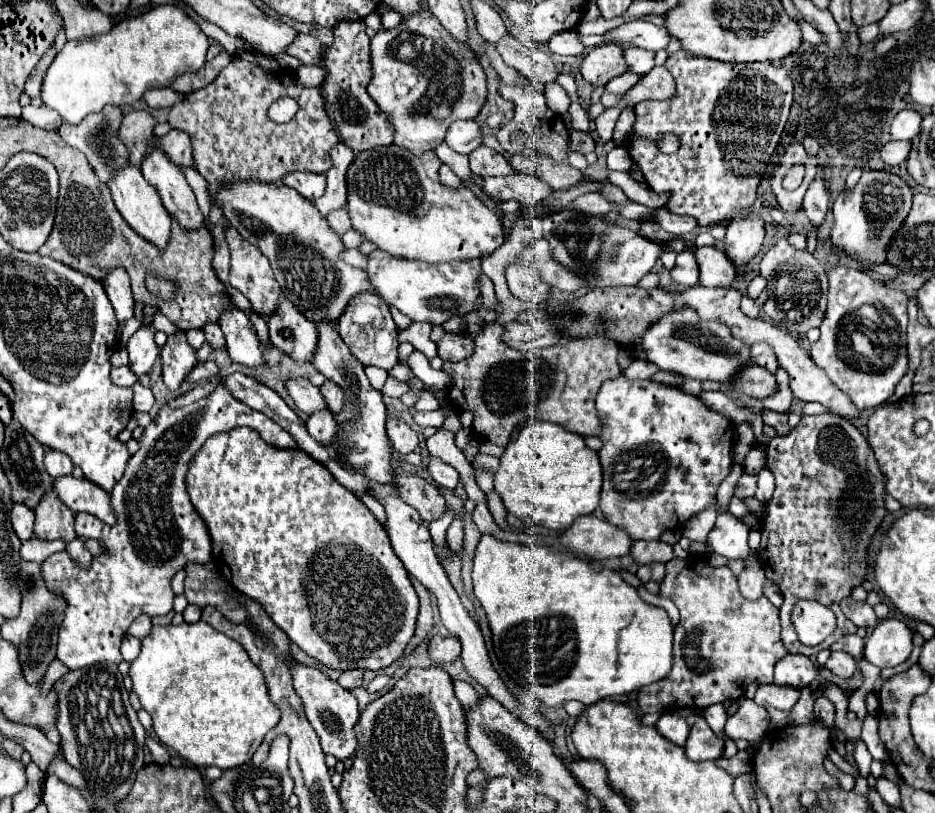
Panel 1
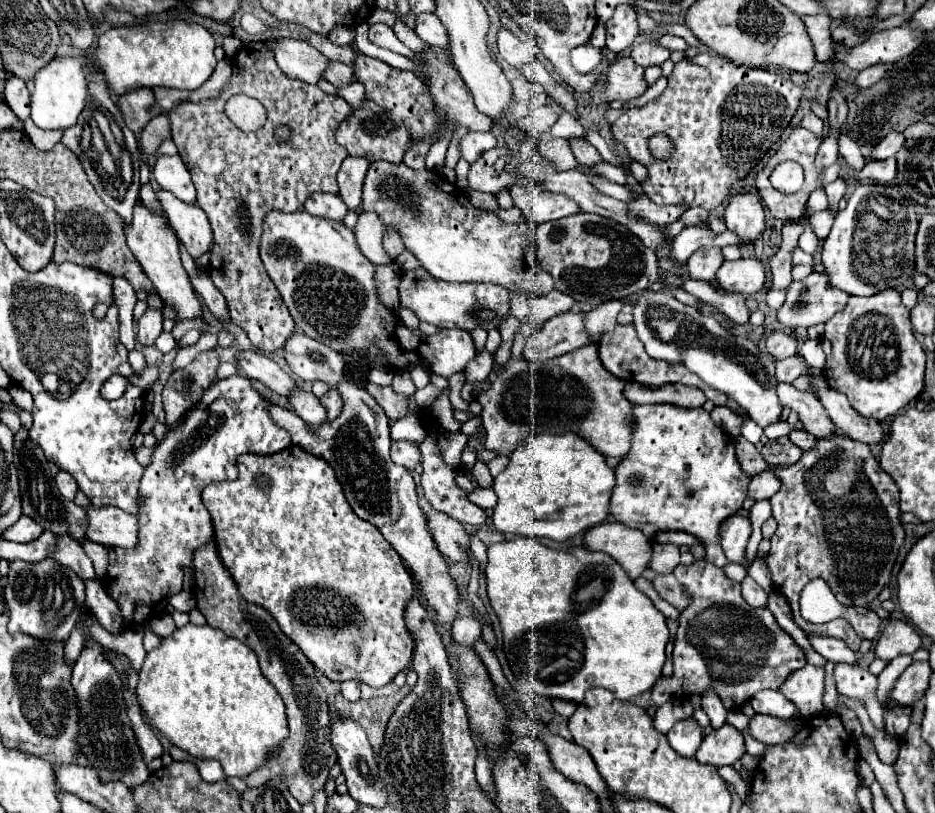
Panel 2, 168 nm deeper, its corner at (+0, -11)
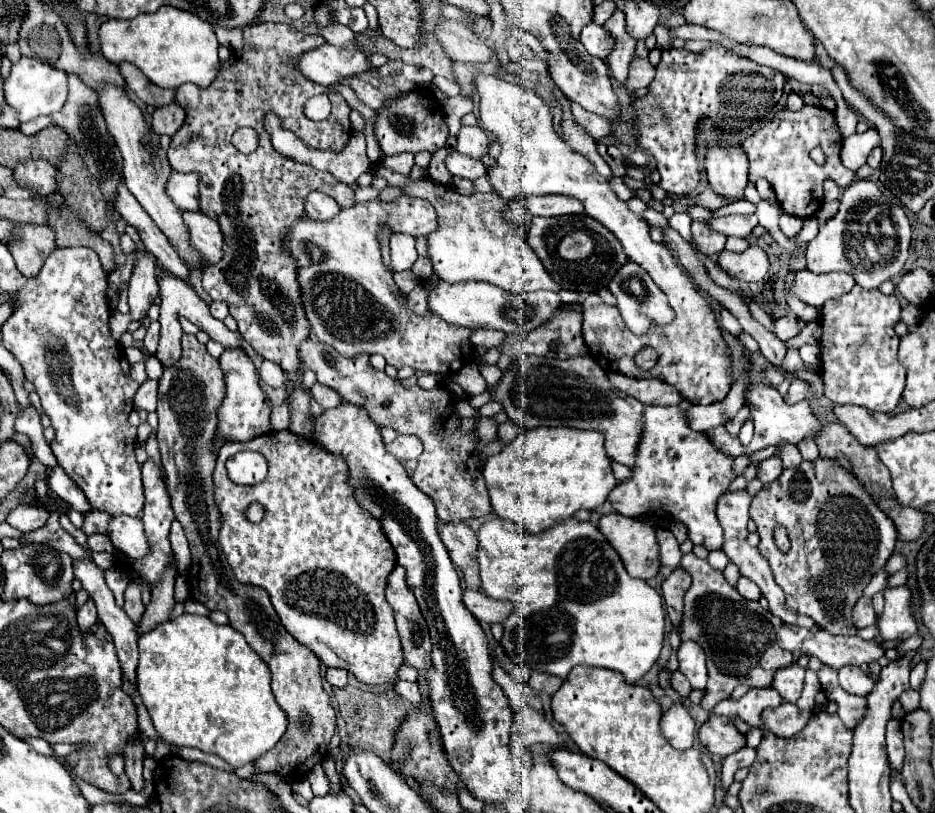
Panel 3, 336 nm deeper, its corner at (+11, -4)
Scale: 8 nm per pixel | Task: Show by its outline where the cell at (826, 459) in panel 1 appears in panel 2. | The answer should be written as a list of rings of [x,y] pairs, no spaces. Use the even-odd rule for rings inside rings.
[[[842,433],[822,437],[816,441],[816,447],[802,453],[800,461],[794,465],[772,465],[770,471],[780,479],[782,487],[778,493],[770,497],[772,503],[772,517],[778,521],[778,529],[772,535],[770,551],[766,555],[766,565],[772,575],[774,589],[782,593],[790,609],[794,613],[796,625],[808,635],[824,635],[842,639],[850,649],[858,651],[860,637],[852,629],[848,621],[834,619],[824,625],[812,625],[802,619],[798,609],[798,597],[804,585],[814,579],[822,577],[832,593],[844,605],[868,605],[878,597],[878,593],[888,585],[892,565],[896,563],[898,549],[904,541],[904,529],[900,525],[900,509],[898,509],[898,487],[888,473],[884,473],[872,455],[866,443],[854,441]]]

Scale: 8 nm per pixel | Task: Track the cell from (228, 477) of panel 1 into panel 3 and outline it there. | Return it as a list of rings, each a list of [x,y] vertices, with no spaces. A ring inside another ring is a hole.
[[[289,430],[269,432],[249,442],[227,442],[219,450],[213,482],[215,500],[223,514],[219,542],[235,578],[265,588],[287,632],[309,650],[317,652],[325,666],[349,670],[365,684],[395,684],[397,672],[403,666],[403,648],[395,628],[393,608],[385,600],[385,586],[397,560],[379,520],[355,500],[345,458]],[[241,450],[255,450],[265,456],[269,472],[261,484],[241,486],[229,480],[225,462]],[[251,502],[265,506],[265,518],[259,524],[245,518],[245,508]]]

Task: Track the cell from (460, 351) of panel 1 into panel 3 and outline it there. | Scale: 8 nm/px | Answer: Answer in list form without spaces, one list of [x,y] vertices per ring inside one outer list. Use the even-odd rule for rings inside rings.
[[[397,196],[391,202],[383,202],[379,198],[355,204],[351,208],[343,208],[329,222],[313,222],[309,218],[299,220],[285,242],[285,248],[293,252],[299,264],[299,280],[301,292],[305,300],[305,312],[313,328],[313,336],[321,342],[335,346],[337,352],[345,356],[365,354],[381,354],[387,364],[401,368],[411,366],[415,370],[429,370],[433,374],[453,374],[473,360],[475,348],[469,342],[473,330],[447,324],[433,312],[425,312],[423,316],[413,316],[407,308],[405,294],[397,288],[393,280],[393,272],[389,272],[381,258],[379,232],[387,228],[393,234],[409,234],[409,236],[427,236],[437,228],[437,214],[427,200],[413,196]]]

